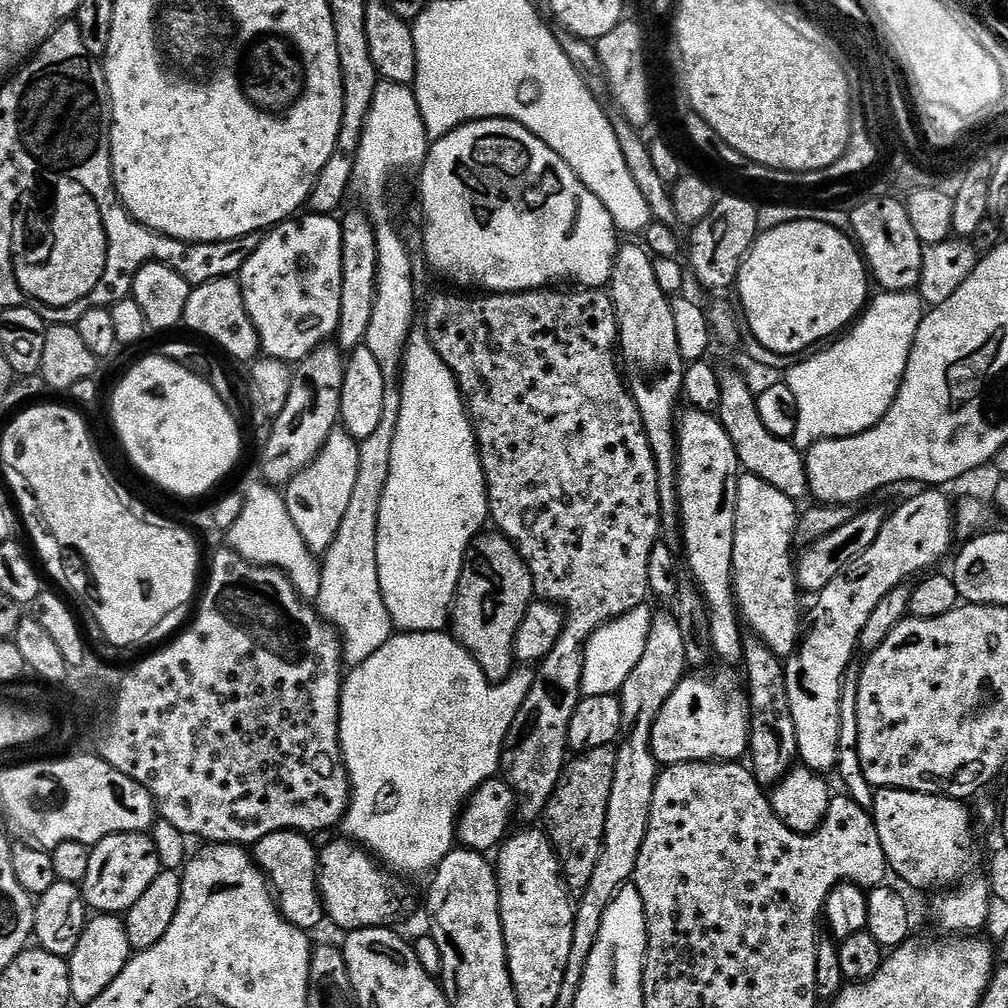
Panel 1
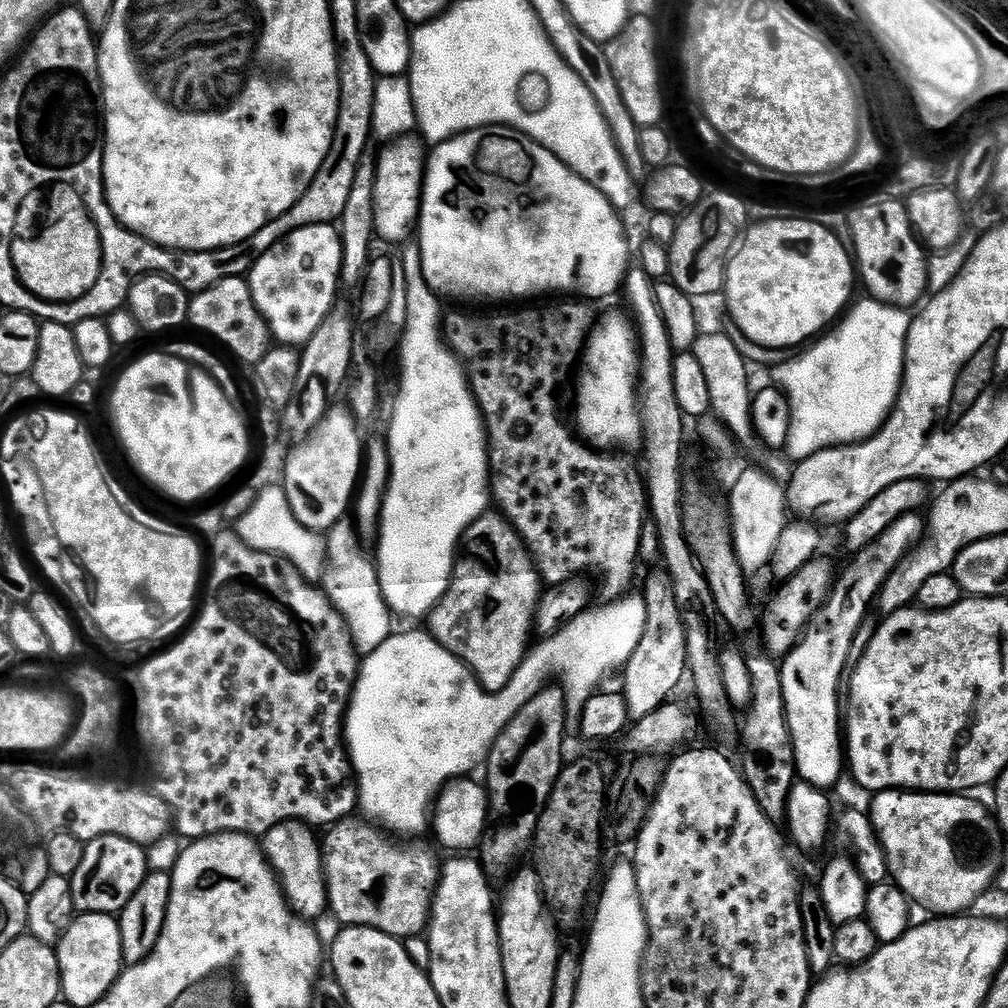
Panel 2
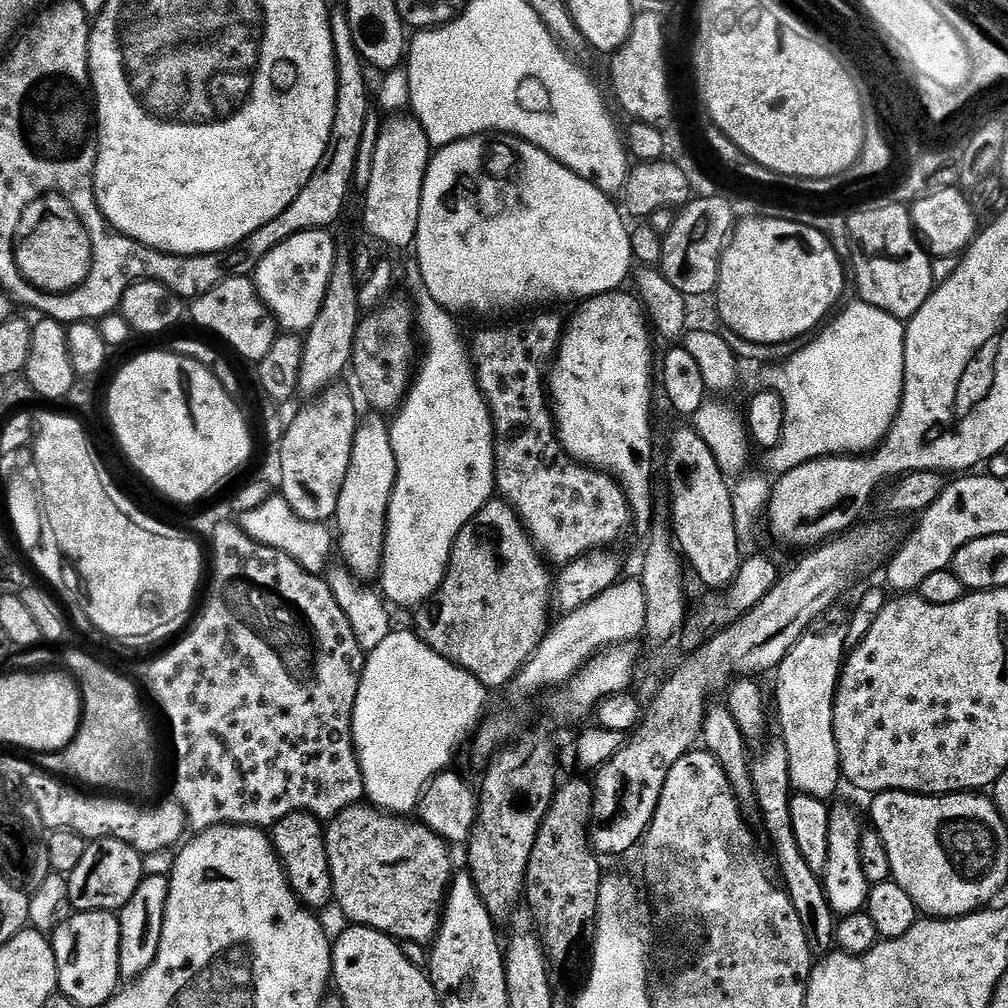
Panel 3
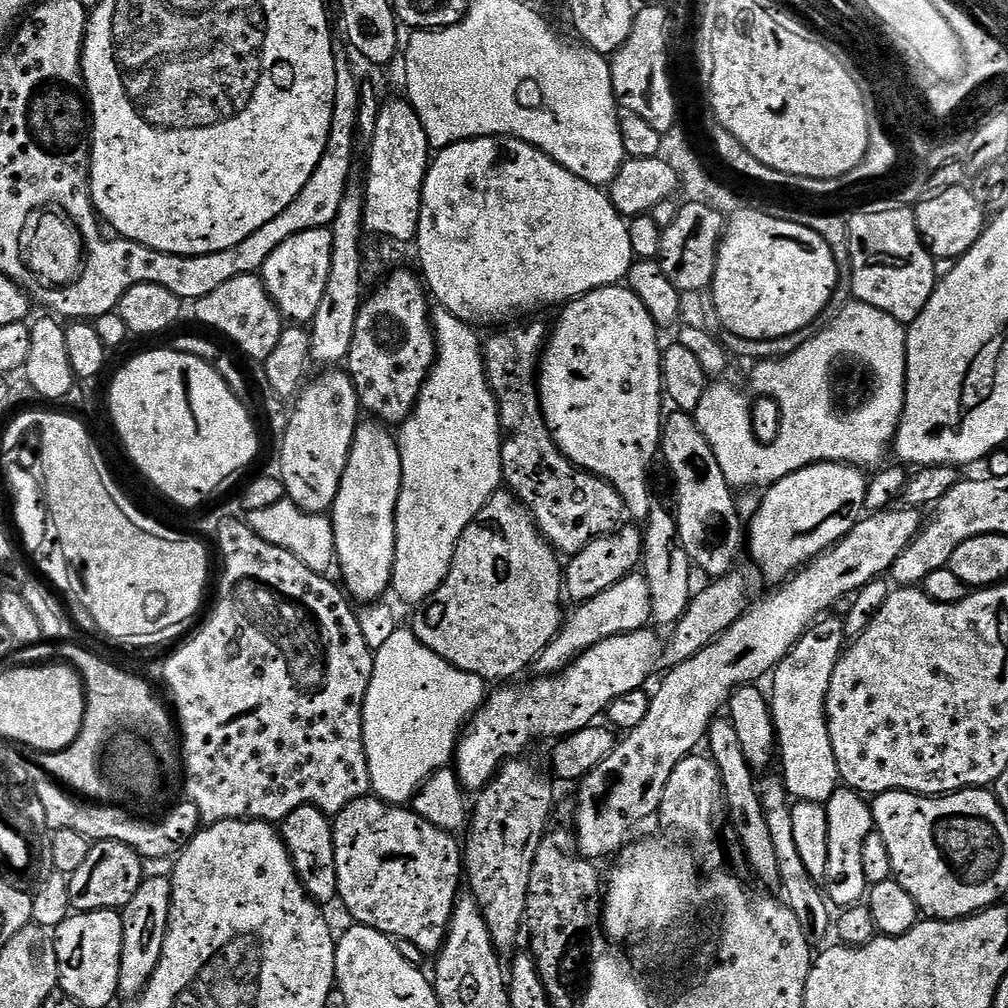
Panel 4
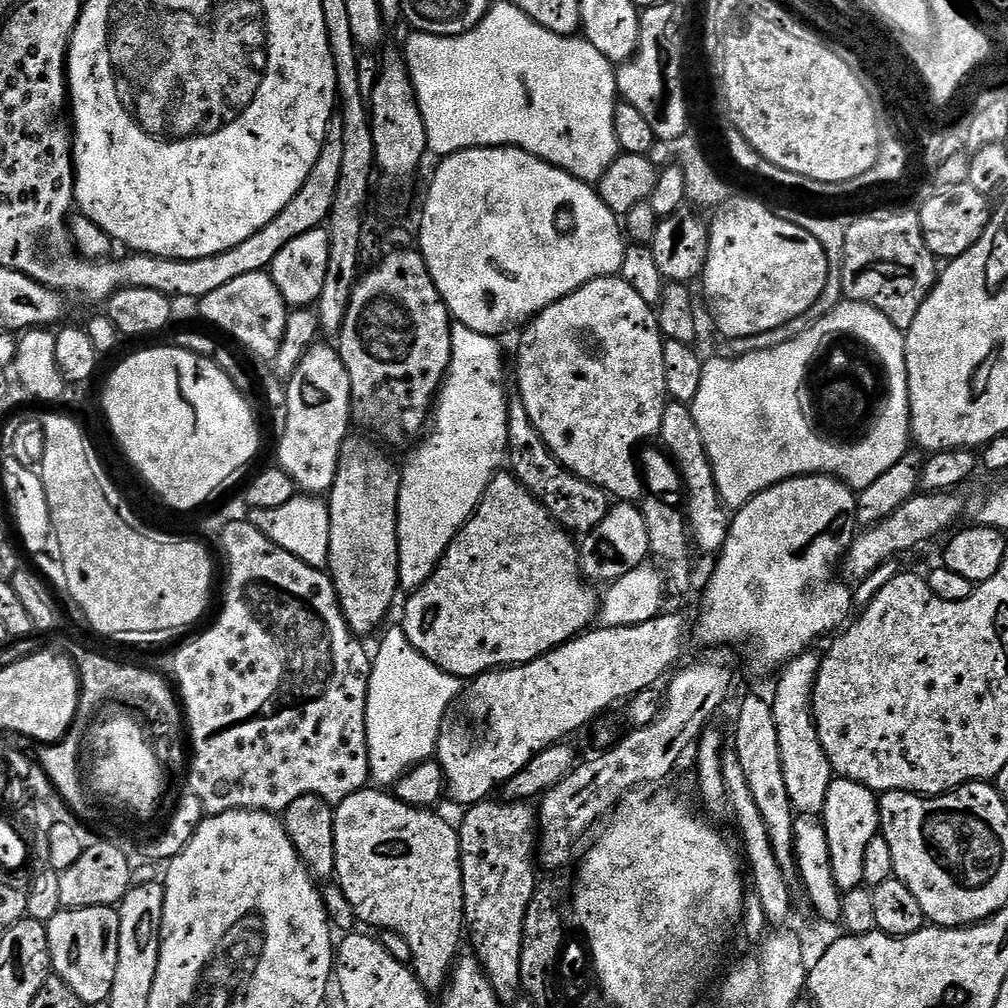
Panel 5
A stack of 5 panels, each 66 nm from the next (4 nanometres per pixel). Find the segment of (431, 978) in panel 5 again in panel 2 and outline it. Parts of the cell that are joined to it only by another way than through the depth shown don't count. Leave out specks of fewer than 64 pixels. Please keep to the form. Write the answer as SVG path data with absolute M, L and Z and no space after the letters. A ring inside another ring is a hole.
M349 818L331 825L327 829L328 837L323 837L322 851L325 855L324 870L328 878L331 915L336 915L341 920L341 925L373 928L397 938L421 935L430 924L432 901L436 898L441 865L436 865L436 860L430 853L423 852L420 848L399 848L387 840L389 837L379 827L368 822L363 823L359 824L356 818Z

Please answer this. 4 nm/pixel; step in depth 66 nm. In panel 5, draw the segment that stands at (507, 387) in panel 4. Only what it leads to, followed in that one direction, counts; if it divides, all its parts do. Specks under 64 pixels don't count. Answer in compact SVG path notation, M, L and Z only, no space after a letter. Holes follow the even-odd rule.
M509 403L508 416L509 438L506 460L512 475L539 504L544 506L561 528L572 534L591 532L594 526L598 526L598 522L602 522L602 518L606 518L610 507L609 493L578 478L569 468L563 468L530 422L523 403Z

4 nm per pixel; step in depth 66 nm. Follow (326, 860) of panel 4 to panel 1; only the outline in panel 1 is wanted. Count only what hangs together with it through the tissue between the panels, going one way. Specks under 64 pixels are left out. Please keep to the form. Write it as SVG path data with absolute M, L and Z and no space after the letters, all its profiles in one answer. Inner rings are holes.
M275 832L266 834L254 846L254 859L260 865L279 907L280 913L295 928L313 930L325 923L324 899L320 896L318 875L318 848L311 844L303 832Z

